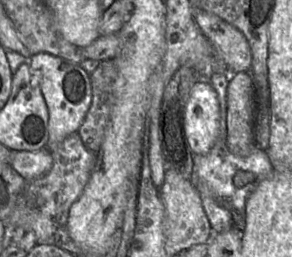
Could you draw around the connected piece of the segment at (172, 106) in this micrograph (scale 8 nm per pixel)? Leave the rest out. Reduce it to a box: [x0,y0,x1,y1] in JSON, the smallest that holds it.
[159,65,208,180]

